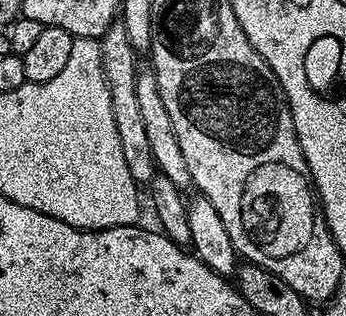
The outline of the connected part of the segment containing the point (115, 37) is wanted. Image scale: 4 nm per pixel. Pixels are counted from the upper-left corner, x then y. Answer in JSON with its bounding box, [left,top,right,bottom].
[100,22,158,186]

